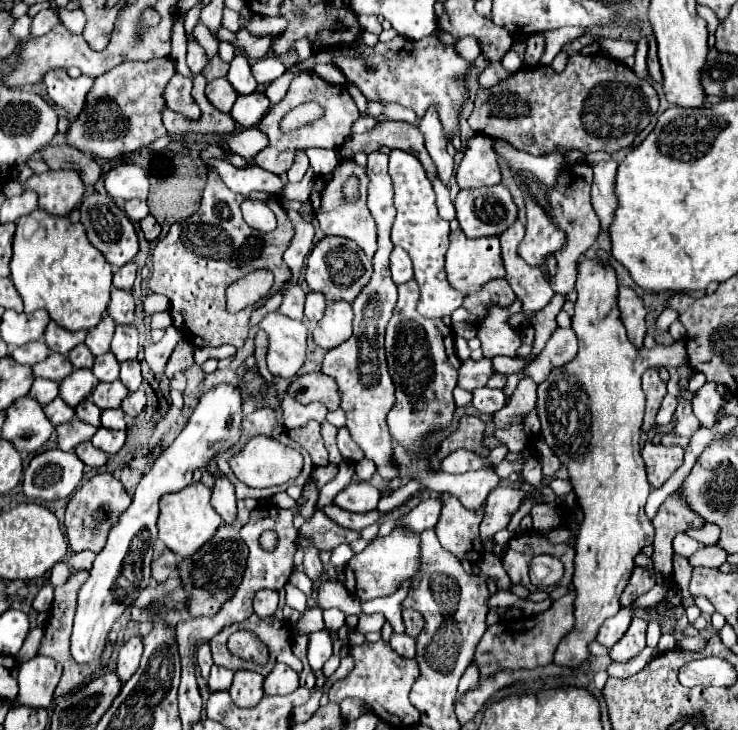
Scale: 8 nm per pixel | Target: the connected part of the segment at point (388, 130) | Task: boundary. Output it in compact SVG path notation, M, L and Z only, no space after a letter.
M403 121L377 123L371 131L363 133L363 135L351 135L351 137L347 137L347 141L339 149L339 153L341 153L341 157L353 157L359 151L371 153L371 151L379 149L379 145L387 145L389 149L401 149L401 151L413 153L423 163L427 177L431 181L437 179L437 167L433 165L433 159L429 157L429 153L425 149L421 131Z

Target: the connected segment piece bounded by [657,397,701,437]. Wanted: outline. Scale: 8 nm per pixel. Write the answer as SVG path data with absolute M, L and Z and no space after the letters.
M681 397L678 398L675 417L677 417L677 421L673 421L669 427L660 427L657 433L665 433L665 431L671 431L673 429L677 435L691 437L697 429L701 429L701 423L699 423L699 419L693 413L691 401L685 401Z

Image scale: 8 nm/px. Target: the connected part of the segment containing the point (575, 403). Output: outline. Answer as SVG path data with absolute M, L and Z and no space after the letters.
M585 259L579 263L577 275L577 301L575 315L571 319L573 331L579 339L579 351L575 359L563 367L551 369L547 379L537 385L537 417L541 421L543 441L557 453L563 467L569 471L569 483L577 495L577 503L583 511L583 521L577 535L577 555L575 555L575 575L573 585L577 591L575 597L575 629L561 639L555 651L553 663L563 667L577 667L589 659L587 645L595 639L599 627L605 619L613 617L619 607L619 597L633 573L633 559L645 547L653 545L655 529L645 517L645 501L649 497L649 483L645 477L645 463L641 459L641 423L645 413L645 393L641 389L641 375L653 365L683 365L687 363L687 353L683 343L673 343L667 347L655 347L649 353L637 353L625 335L625 327L619 319L617 309L617 277L615 269L601 265L597 261Z

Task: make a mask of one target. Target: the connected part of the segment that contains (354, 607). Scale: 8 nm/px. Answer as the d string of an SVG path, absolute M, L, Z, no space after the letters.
M321 581L318 588L318 605L321 609L327 607L339 607L347 615L359 615L361 613L361 601L356 596L350 595L347 589L338 581Z

